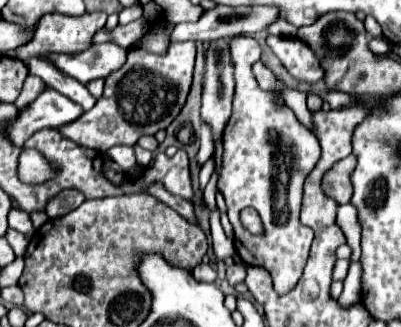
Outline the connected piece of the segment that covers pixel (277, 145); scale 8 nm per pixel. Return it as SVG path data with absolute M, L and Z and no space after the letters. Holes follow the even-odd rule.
M236 37L230 43L230 53L234 61L234 79L236 79L236 97L234 97L234 113L224 129L224 153L222 153L222 169L218 177L218 191L222 193L226 205L228 205L228 219L234 227L234 247L236 253L240 253L240 247L246 247L254 259L252 265L264 267L272 279L274 289L284 295L288 293L304 271L304 255L310 251L310 241L314 237L314 231L300 223L300 209L302 209L302 193L304 193L304 177L316 167L316 161L320 159L320 143L316 141L316 135L308 131L294 115L292 109L278 105L276 97L272 93L266 93L258 87L256 77L252 73L252 65L260 61L260 45L252 37ZM252 207L258 211L264 231L262 235L252 235L240 221L240 211Z

